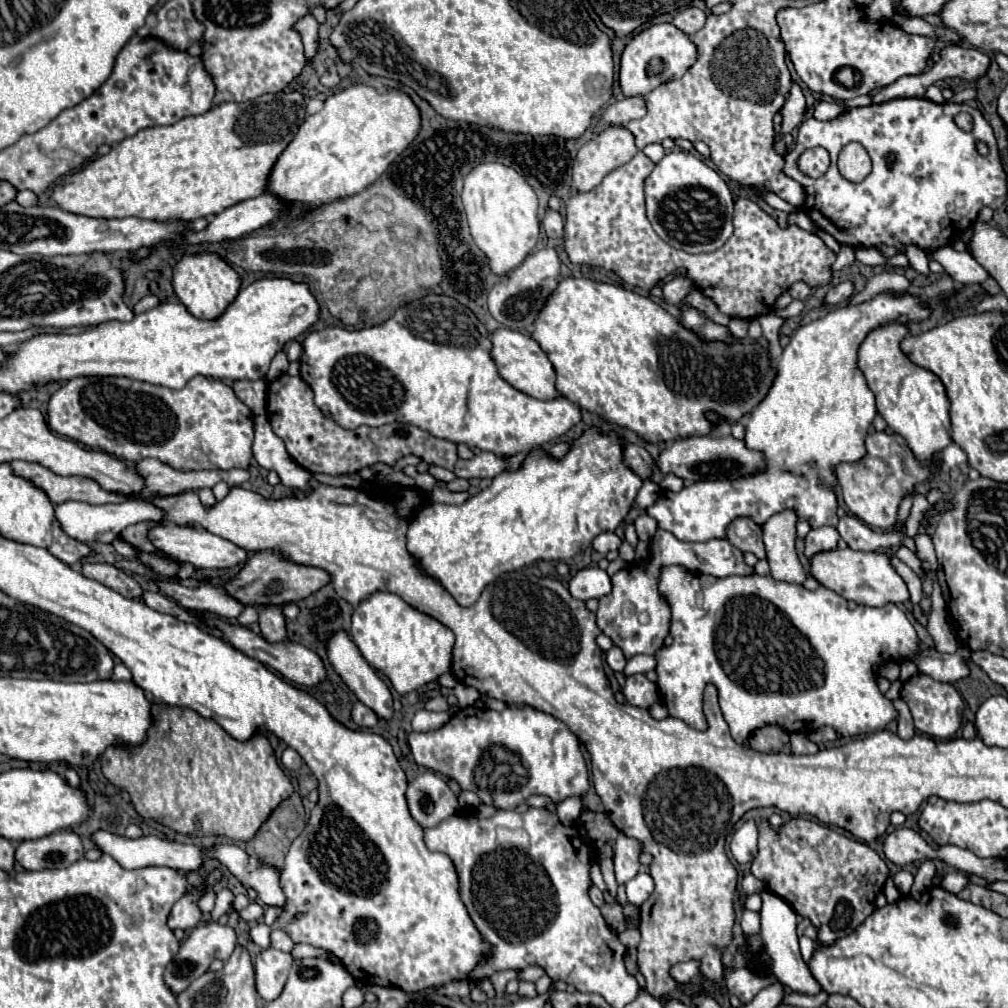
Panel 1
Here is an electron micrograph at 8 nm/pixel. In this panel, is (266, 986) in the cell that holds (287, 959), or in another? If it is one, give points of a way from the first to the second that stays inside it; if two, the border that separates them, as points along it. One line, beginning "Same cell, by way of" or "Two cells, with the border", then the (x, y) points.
Same cell, by way of (270, 974)

